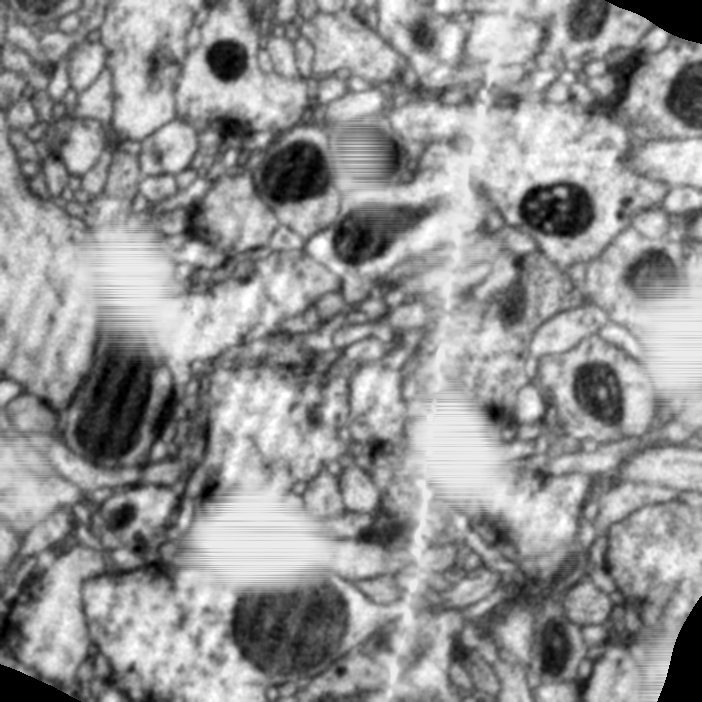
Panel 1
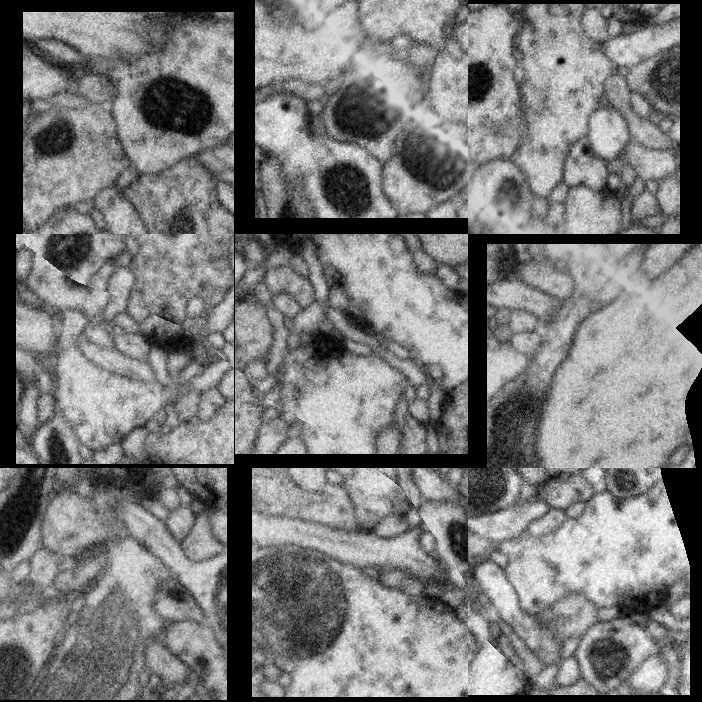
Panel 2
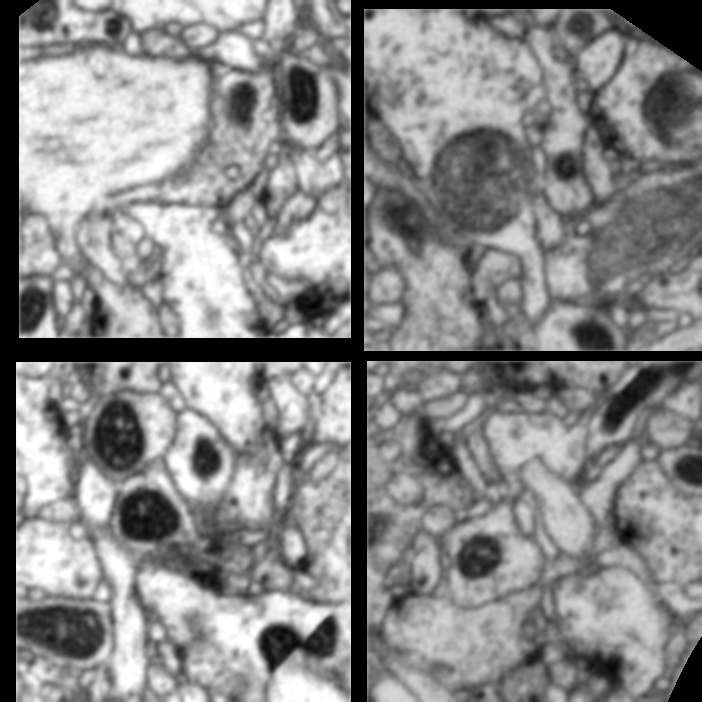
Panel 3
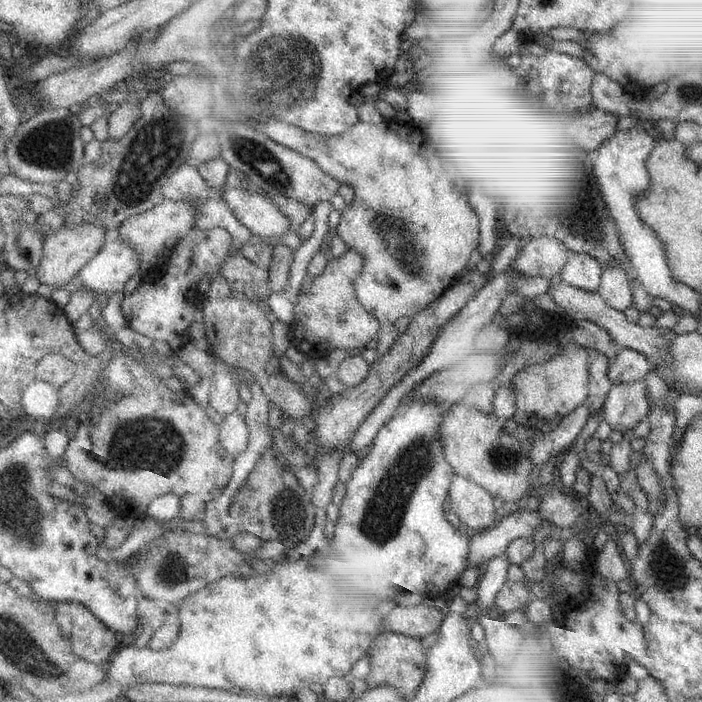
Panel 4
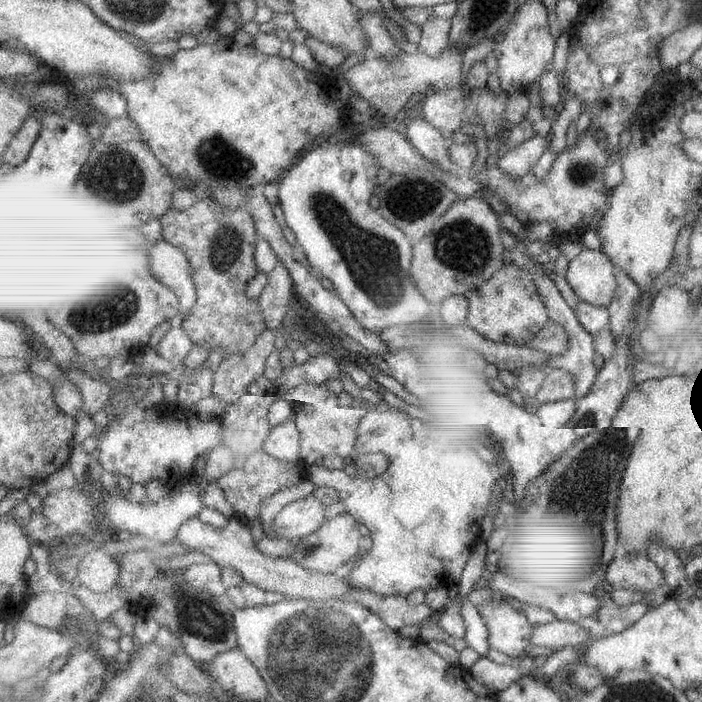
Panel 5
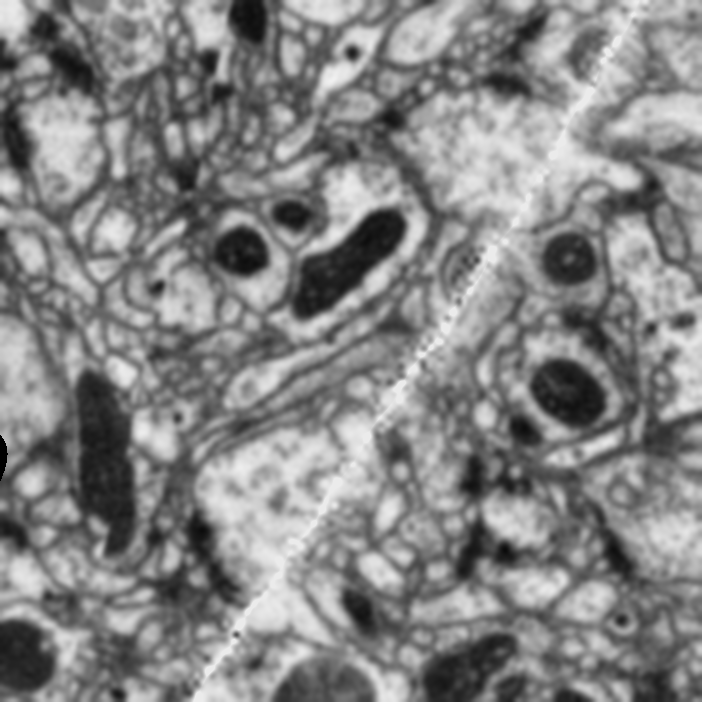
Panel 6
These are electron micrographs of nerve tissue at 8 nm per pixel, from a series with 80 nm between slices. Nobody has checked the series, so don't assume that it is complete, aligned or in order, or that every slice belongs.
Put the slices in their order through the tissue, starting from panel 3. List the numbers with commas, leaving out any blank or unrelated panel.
3, 2, 1, 5, 6, 4

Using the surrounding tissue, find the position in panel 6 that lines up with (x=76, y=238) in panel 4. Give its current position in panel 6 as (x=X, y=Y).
(x=569, y=615)

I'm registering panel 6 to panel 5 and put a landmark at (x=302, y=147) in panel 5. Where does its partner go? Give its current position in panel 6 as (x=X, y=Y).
(x=409, y=180)

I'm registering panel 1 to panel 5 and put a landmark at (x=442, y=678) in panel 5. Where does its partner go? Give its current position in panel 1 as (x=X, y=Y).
(x=169, y=585)

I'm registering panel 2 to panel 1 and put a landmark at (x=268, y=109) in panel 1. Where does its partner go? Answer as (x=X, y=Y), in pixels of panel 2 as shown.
(x=463, y=94)

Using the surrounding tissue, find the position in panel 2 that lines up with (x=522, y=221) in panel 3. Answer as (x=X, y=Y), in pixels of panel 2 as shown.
(x=211, y=595)

